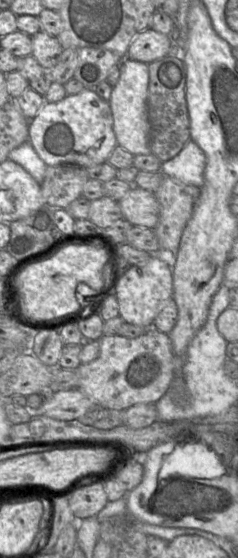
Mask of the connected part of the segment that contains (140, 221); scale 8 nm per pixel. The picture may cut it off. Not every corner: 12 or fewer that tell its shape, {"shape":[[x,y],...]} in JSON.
{"shape":[[133,185],[119,201],[133,226],[154,229],[160,205],[151,191]]}

